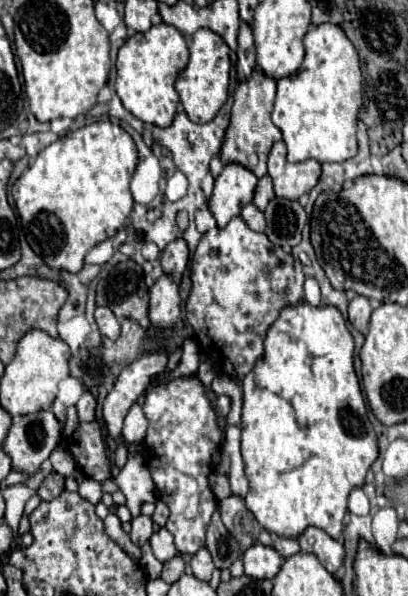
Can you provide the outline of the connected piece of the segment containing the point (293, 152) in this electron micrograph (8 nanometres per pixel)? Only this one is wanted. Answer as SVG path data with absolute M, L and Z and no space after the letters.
M321 23L319 27L311 25L303 45L305 45L305 61L295 75L281 77L277 81L277 97L273 107L273 123L283 133L283 141L289 151L287 159L289 163L305 159L317 159L321 163L351 159L357 155L355 127L357 127L357 113L361 107L361 91L363 91L359 55L353 43L347 39L345 31L335 23Z

